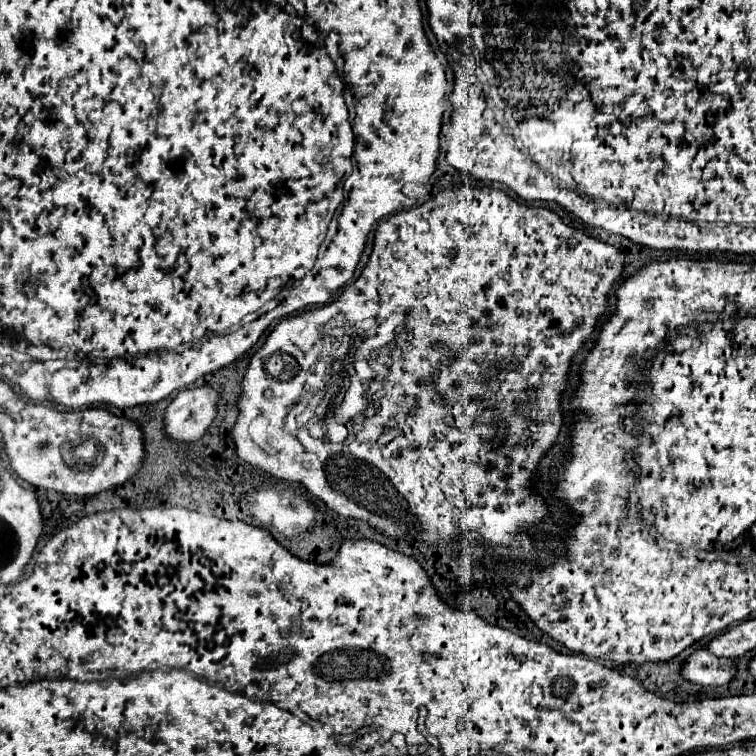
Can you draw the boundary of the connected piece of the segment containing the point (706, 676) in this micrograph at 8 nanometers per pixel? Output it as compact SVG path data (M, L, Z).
M707 649L695 651L681 669L683 677L697 685L727 685L737 675L737 665L733 659L715 657Z

